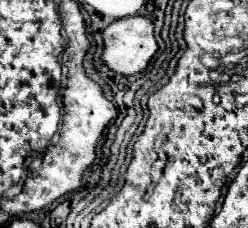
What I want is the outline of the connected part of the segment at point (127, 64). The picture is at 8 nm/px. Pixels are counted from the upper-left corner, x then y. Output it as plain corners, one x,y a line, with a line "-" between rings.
146,16
120,18
120,20
112,22
102,32
102,36
104,36
104,54
102,54
102,60
106,62
108,68
112,68
114,72
118,72
122,76
140,74
142,70
146,70
146,66
150,64
152,56
158,52
158,44
156,44
156,36
154,36
154,24

